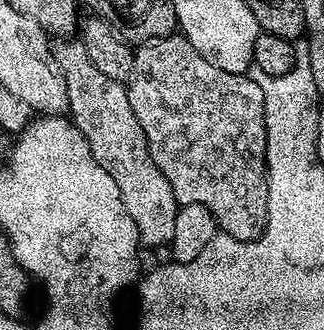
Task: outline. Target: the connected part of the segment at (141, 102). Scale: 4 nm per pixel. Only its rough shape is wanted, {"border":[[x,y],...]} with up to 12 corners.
{"border":[[183,35],[127,82],[180,205],[254,241],[268,216],[264,92]]}

